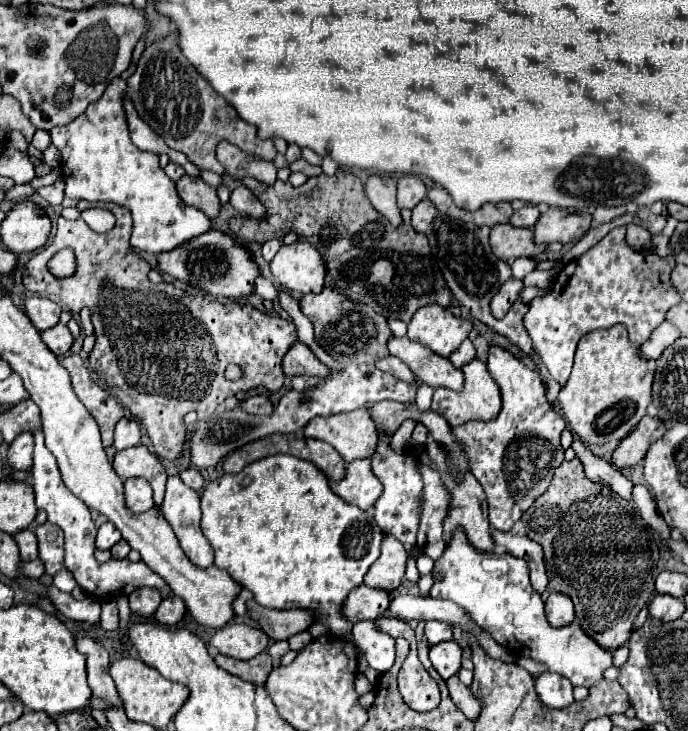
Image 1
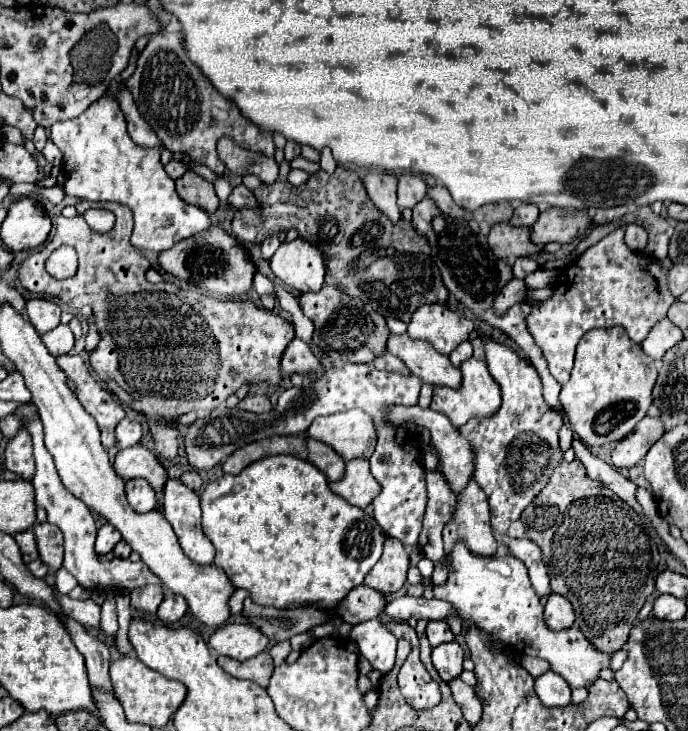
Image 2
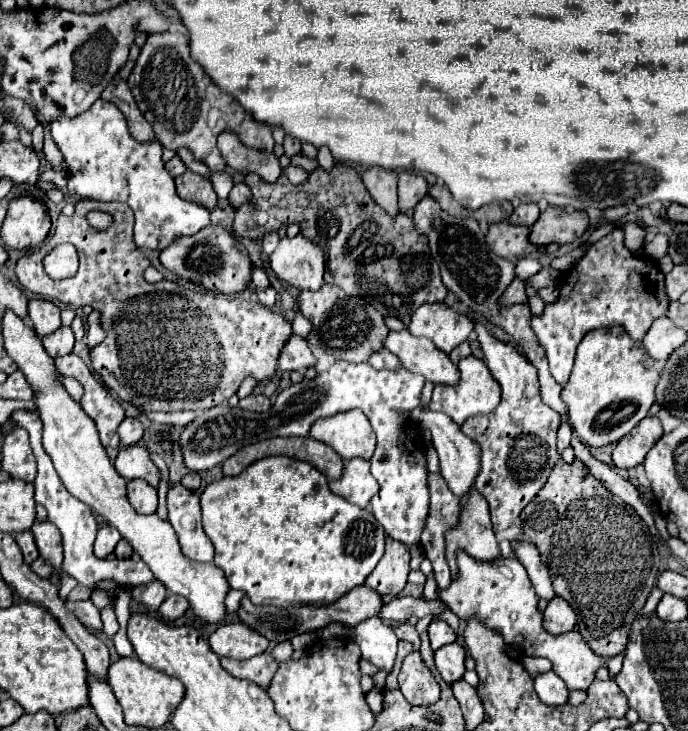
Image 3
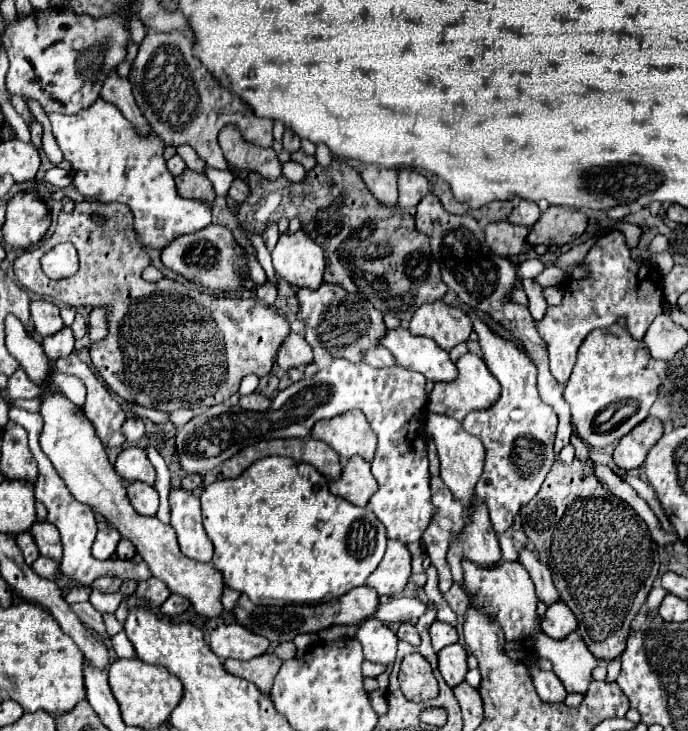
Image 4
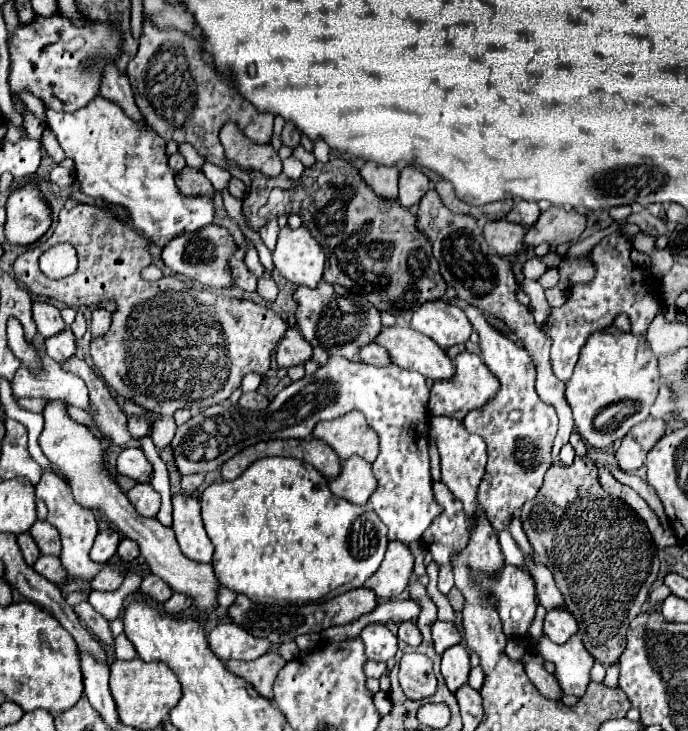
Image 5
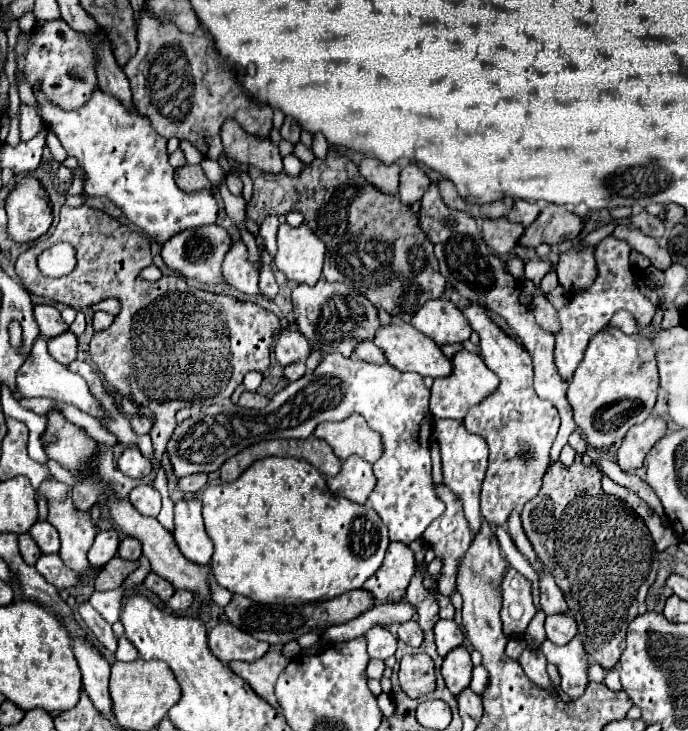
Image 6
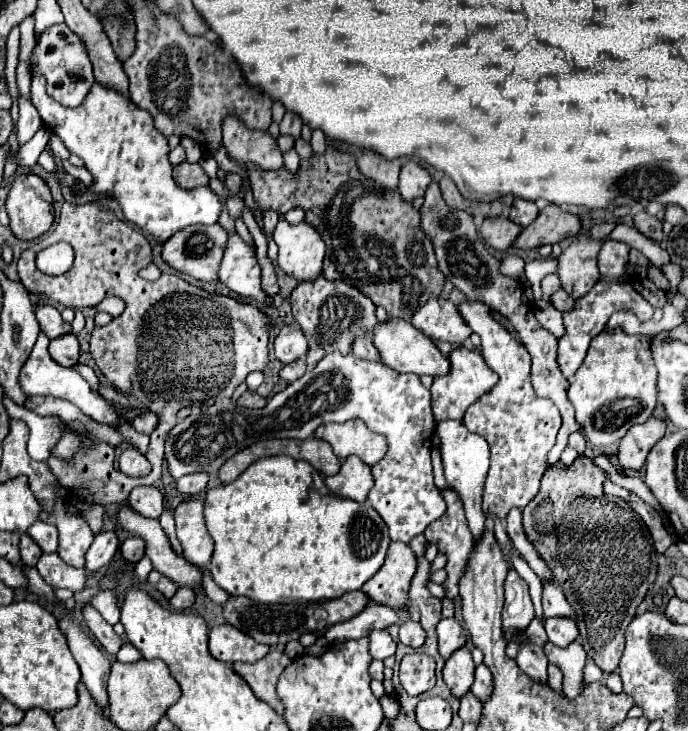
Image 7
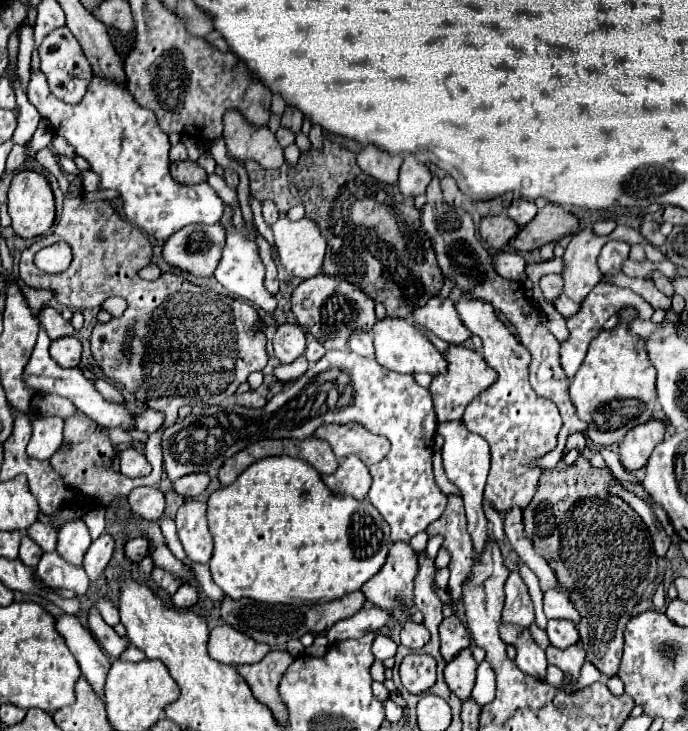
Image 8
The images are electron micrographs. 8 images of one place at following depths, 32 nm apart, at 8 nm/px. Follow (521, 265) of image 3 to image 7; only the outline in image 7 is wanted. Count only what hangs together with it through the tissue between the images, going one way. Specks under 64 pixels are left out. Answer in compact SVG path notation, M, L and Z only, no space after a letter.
M550 258L526 262L526 278L528 278L528 282L532 284L536 298L540 298L540 280L542 280L546 274L556 272L556 266L558 266L558 262L556 262L556 260L550 260Z

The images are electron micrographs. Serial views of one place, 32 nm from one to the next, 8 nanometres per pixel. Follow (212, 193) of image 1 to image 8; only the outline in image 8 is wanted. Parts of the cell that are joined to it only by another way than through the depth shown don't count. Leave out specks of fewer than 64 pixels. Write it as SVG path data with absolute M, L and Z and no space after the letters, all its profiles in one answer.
M184 160L180 164L170 164L170 172L172 172L172 178L178 182L178 184L202 184L208 180L208 174L202 166L198 166L196 162L190 162L190 160Z

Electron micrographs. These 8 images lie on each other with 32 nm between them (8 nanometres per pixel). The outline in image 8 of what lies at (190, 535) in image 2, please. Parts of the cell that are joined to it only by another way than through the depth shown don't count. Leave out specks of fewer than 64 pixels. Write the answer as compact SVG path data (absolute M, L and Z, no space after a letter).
M200 500L184 502L176 512L178 538L192 562L208 564L212 556L212 536L206 524L206 504Z

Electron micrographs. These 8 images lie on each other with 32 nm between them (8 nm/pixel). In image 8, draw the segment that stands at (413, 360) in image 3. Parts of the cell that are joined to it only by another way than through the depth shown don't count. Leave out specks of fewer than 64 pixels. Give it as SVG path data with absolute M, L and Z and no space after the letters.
M384 318L374 324L372 328L374 336L374 348L376 348L376 360L388 370L400 372L400 374L416 374L426 372L430 376L444 374L448 370L448 364L444 356L434 348L434 344L408 320L402 318Z

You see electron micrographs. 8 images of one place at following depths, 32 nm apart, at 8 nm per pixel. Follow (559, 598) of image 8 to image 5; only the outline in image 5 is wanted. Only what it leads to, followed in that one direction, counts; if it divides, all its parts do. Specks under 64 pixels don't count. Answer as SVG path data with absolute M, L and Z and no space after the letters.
M524 554L524 562L532 574L532 580L536 584L536 596L538 596L538 602L546 608L546 610L552 610L556 606L564 606L564 600L560 596L560 590L556 588L554 584L554 578L552 578L552 572L544 566L544 564L538 564L530 554Z

